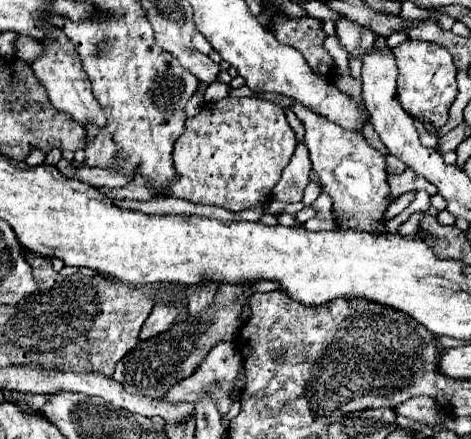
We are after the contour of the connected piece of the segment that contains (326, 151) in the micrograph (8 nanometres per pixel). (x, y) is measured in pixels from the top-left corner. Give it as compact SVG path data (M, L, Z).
M292 101L292 111L304 125L304 143L310 151L312 169L318 173L324 191L334 201L334 211L338 213L338 225L346 229L382 233L384 231L384 211L388 207L390 193L386 183L386 161L384 155L374 149L358 129L342 129L330 123L326 117L310 111L308 107Z

